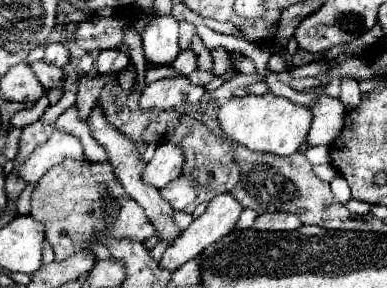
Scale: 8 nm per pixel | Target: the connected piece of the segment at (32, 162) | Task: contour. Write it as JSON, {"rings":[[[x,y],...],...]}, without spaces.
{"rings":[[[55,130],[51,138],[35,148],[35,152],[27,158],[27,164],[19,170],[19,176],[23,176],[25,184],[35,184],[51,166],[67,160],[67,158],[83,158],[83,146],[79,138]]]}

